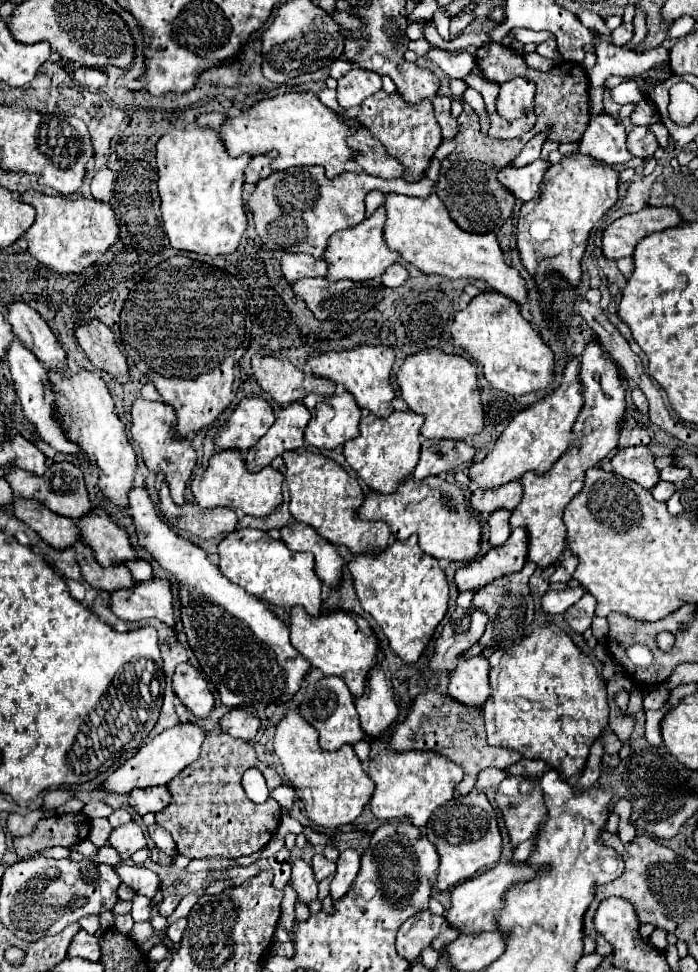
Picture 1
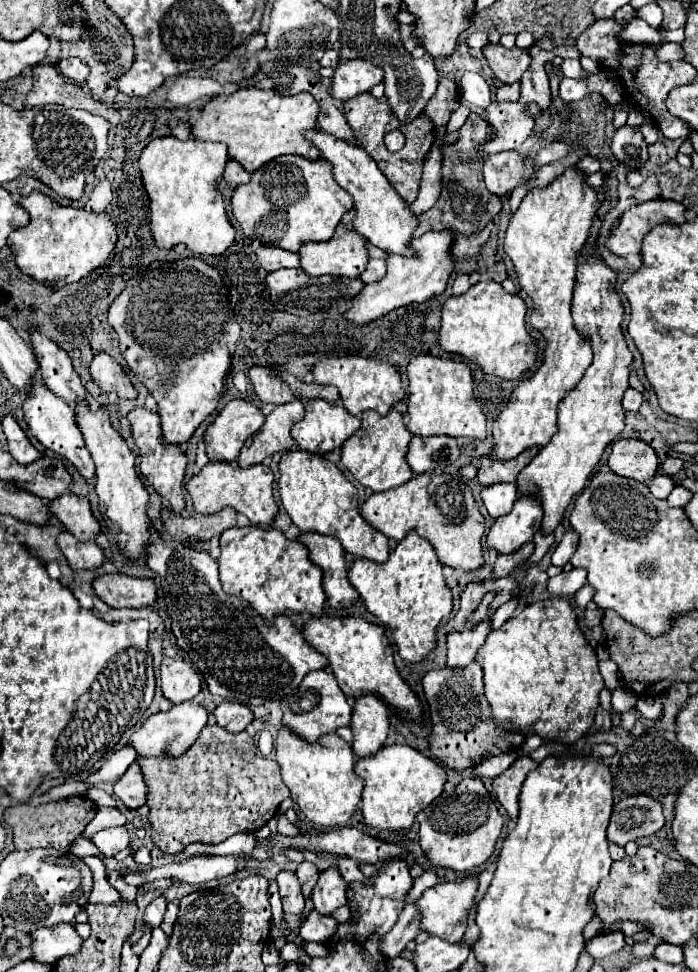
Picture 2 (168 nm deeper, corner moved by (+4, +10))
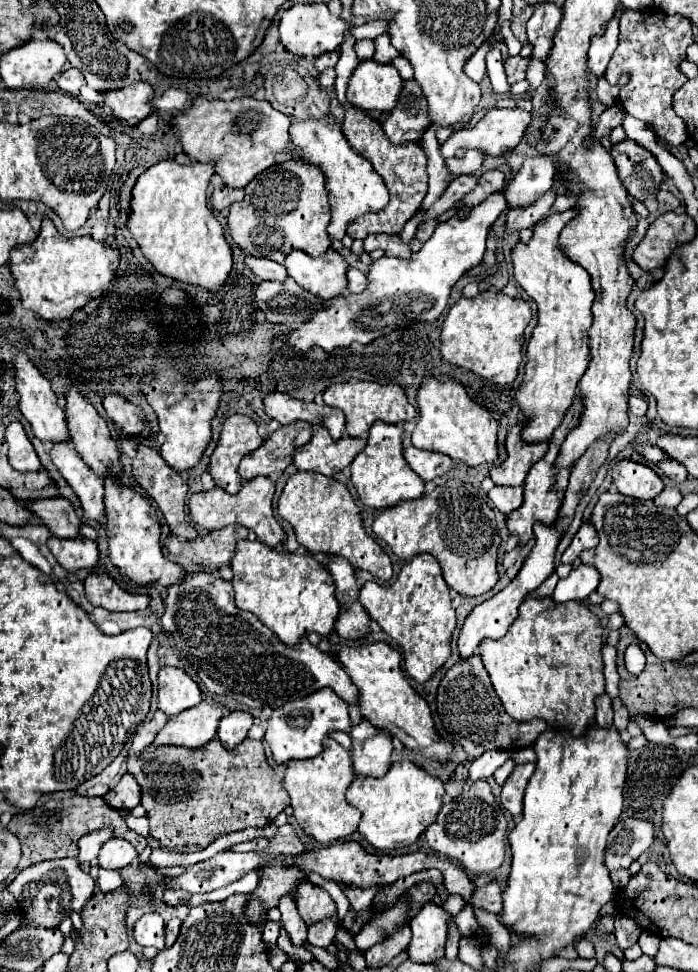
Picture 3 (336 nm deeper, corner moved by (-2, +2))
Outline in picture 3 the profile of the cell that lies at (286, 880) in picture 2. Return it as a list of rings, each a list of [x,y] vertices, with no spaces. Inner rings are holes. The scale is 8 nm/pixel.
[[[284,895],[284,897],[280,897],[278,907],[280,907],[280,913],[282,913],[282,923],[284,923],[286,931],[290,933],[290,939],[294,941],[294,945],[302,945],[306,941],[308,925],[300,917],[296,901],[290,895]]]

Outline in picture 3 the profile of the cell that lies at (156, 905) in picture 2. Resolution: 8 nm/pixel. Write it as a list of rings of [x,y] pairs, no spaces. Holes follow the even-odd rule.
[[[146,913],[134,925],[134,937],[140,945],[164,949],[164,919],[160,913]]]

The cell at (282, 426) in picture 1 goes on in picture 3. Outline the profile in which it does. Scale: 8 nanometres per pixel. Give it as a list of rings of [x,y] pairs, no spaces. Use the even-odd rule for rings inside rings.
[[[296,421],[292,425],[284,425],[282,429],[274,431],[262,445],[260,449],[248,453],[248,457],[242,459],[240,463],[240,477],[244,481],[250,481],[258,475],[268,477],[270,473],[282,473],[290,463],[292,463],[292,453],[296,447],[304,445],[312,437],[312,427],[304,421]]]

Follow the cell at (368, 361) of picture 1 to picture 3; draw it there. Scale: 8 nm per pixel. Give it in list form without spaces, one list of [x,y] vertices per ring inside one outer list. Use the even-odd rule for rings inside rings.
[[[346,381],[346,383],[332,383],[324,391],[324,403],[330,407],[338,407],[346,415],[346,433],[350,437],[364,437],[370,425],[380,419],[384,423],[404,423],[416,417],[414,405],[408,403],[402,385],[396,383],[376,383],[376,381]]]

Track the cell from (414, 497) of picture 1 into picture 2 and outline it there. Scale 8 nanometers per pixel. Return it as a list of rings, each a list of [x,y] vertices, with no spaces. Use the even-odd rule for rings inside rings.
[[[424,473],[402,487],[390,491],[374,493],[362,505],[362,517],[386,537],[402,541],[410,531],[416,531],[420,537],[428,539],[436,549],[438,561],[452,569],[476,571],[484,565],[482,557],[482,535],[484,535],[484,517],[476,507],[470,487],[450,475]]]

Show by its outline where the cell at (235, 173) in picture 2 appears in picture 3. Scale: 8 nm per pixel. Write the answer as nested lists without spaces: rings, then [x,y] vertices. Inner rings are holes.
[[[226,185],[216,187],[212,193],[212,209],[214,211],[222,211],[226,207],[230,207],[236,201],[244,199],[244,189],[226,189]]]

